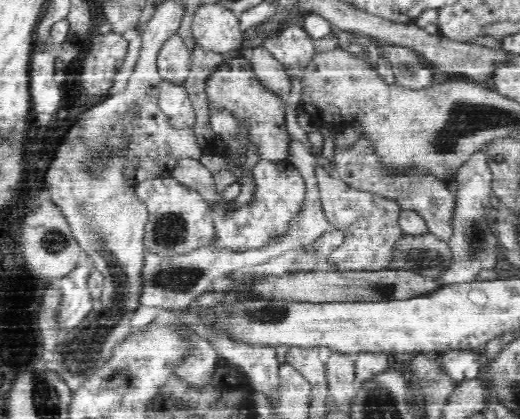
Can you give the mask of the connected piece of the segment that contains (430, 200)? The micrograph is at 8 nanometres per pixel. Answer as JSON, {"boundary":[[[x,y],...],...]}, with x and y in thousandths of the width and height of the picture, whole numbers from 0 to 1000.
{"boundary":[[[690,332],[675,351],[644,360],[646,415],[681,449],[708,453],[719,463],[733,463],[742,473],[756,473],[769,484],[775,501],[808,506],[819,523],[827,556],[848,578],[865,582],[873,573],[873,525],[881,506],[877,461],[862,451],[860,437],[850,437],[835,422],[800,422],[800,418],[773,418],[771,422],[750,422],[735,413],[735,399],[727,394],[727,375],[712,360],[712,346]]]}

